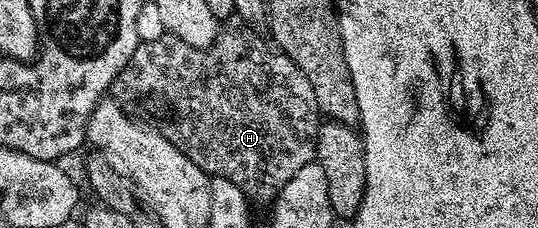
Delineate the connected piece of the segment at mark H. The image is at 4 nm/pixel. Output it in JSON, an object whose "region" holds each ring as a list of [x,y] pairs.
{"region":[[[231,19],[219,28],[216,39],[206,49],[197,49],[169,35],[143,40],[122,69],[120,85],[134,93],[159,93],[176,108],[186,108],[183,119],[198,125],[184,142],[186,157],[211,178],[223,177],[234,183],[251,202],[270,203],[300,167],[315,160],[320,110],[316,91],[312,91],[312,83],[308,83],[304,71],[258,32],[255,26],[241,19]]]}

